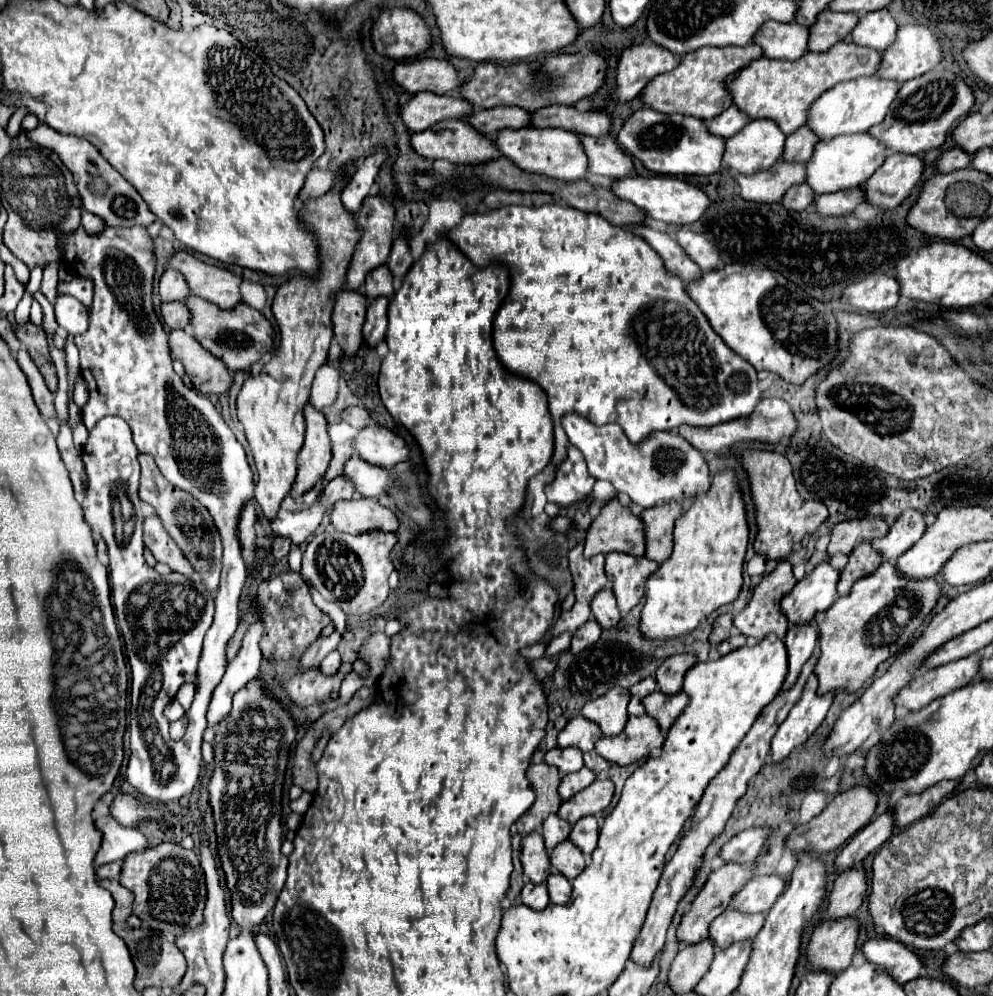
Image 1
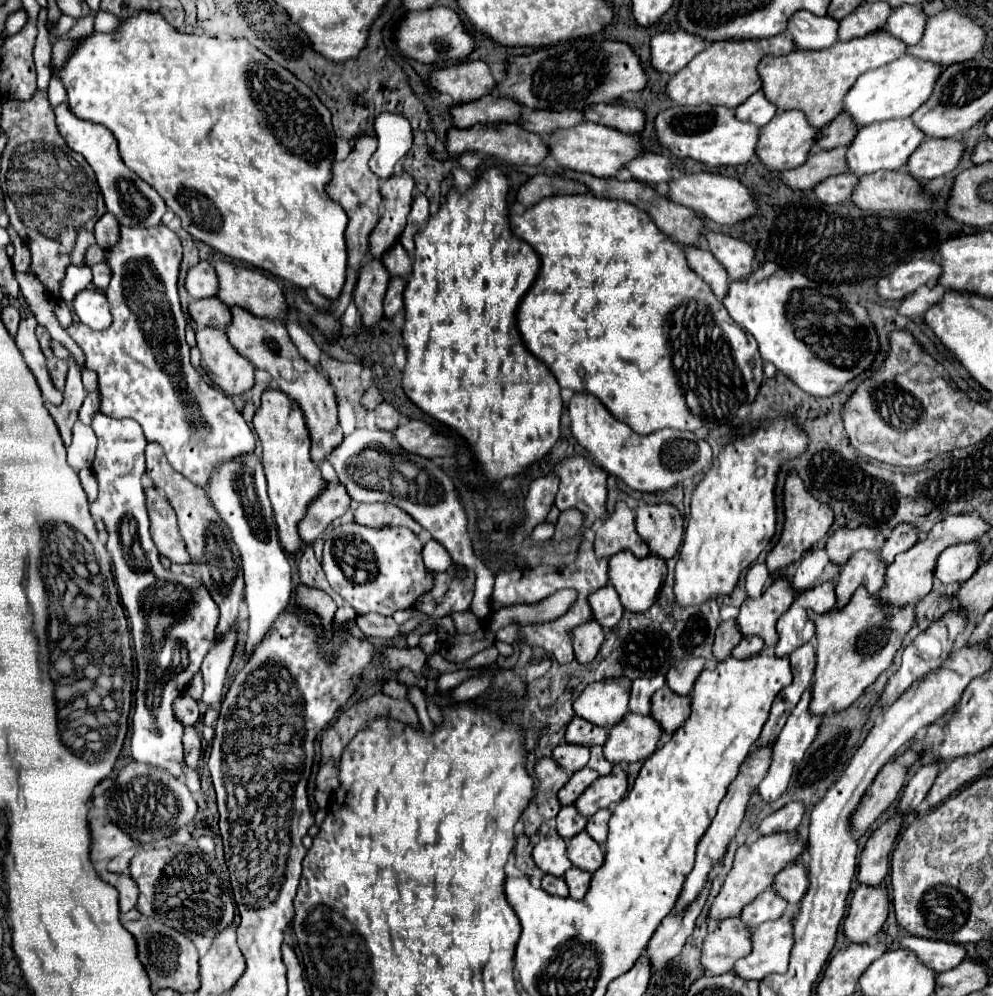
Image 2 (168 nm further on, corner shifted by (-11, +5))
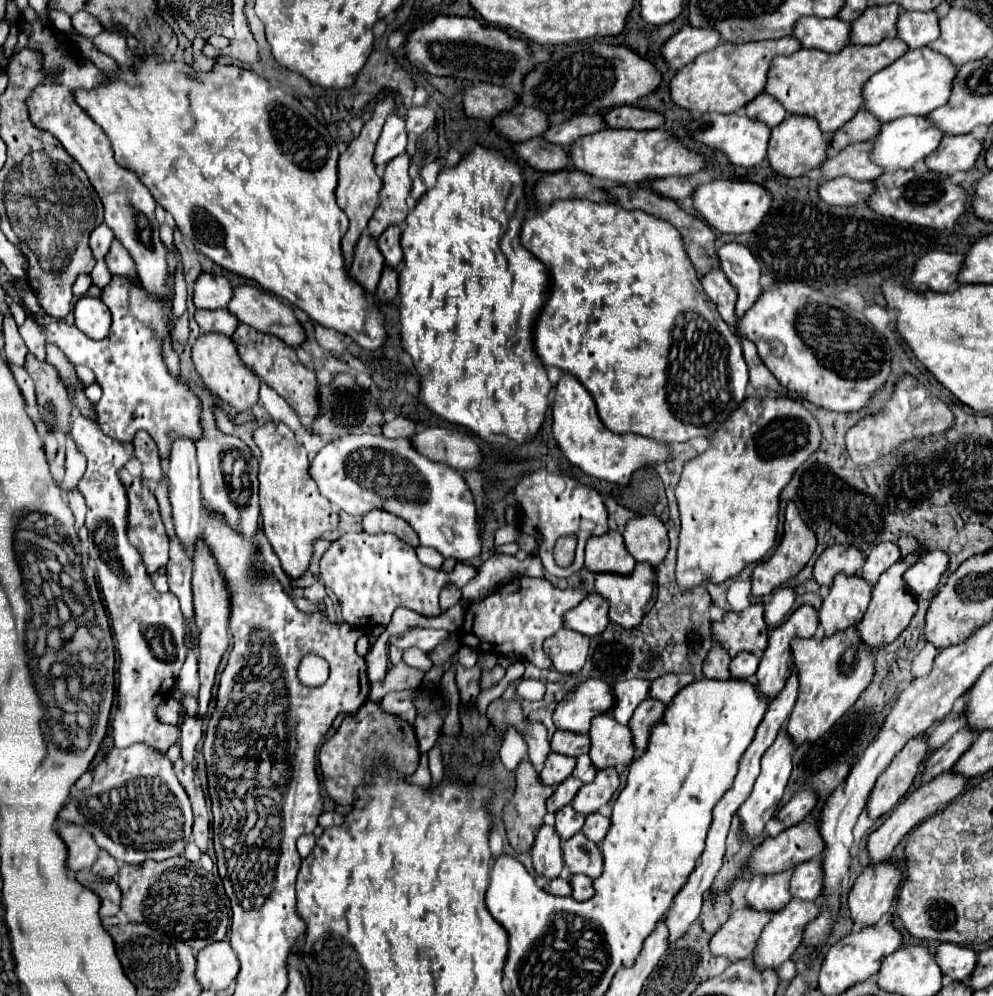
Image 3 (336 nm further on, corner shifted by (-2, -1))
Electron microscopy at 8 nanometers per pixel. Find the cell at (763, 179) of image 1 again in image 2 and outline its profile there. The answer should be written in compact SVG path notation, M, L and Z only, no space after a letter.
M839 146L833 150L817 150L809 154L803 166L781 172L781 178L787 186L797 188L797 190L815 188L825 178L847 172L845 152L847 152L847 146Z

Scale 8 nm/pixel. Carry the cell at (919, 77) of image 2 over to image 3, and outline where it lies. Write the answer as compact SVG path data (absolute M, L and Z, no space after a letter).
M924 46L908 50L902 58L898 58L884 70L876 72L862 86L862 108L870 112L878 122L890 122L902 116L926 116L934 108L948 102L954 76L956 68L950 64L950 60L932 52L930 48Z

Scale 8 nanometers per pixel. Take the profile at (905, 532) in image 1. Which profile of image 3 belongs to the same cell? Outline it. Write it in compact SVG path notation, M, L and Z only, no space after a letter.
M882 542L876 544L870 552L870 556L866 558L866 564L862 566L862 578L866 578L870 584L876 584L880 574L890 568L894 562L898 562L902 558L900 548L892 542Z

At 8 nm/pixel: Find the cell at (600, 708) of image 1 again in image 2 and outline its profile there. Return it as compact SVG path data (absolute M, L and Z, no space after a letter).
M607 678L591 682L573 702L573 710L579 718L611 728L627 714L627 702L631 694L629 678Z

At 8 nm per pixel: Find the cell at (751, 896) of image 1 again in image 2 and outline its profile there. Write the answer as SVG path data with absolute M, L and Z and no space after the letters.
M791 864L775 878L773 888L789 902L799 904L809 888L809 872L803 864Z

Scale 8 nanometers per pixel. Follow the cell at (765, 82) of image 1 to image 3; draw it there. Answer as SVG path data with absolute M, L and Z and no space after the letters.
M888 38L874 46L846 44L846 48L842 48L838 54L800 48L792 56L774 56L768 70L766 92L774 96L788 114L806 114L814 118L824 136L830 136L860 110L862 84L872 74L904 56L906 50L908 46L898 38Z

